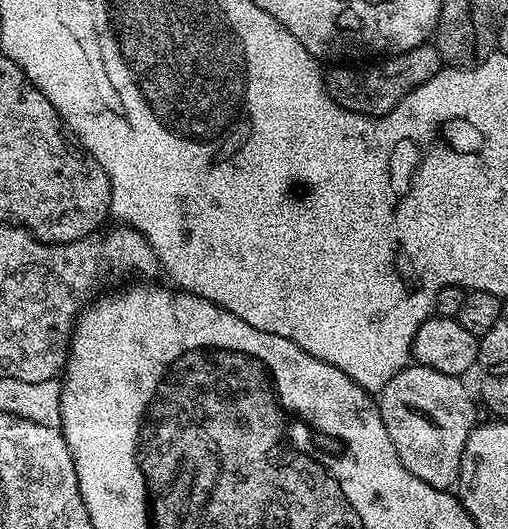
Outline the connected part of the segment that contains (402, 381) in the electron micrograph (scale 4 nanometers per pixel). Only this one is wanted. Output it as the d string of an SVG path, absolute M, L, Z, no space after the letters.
M414 362L400 370L376 396L384 430L388 430L404 470L433 488L450 490L457 485L464 442L476 426L474 400L462 383L457 376L440 374L440 370Z

